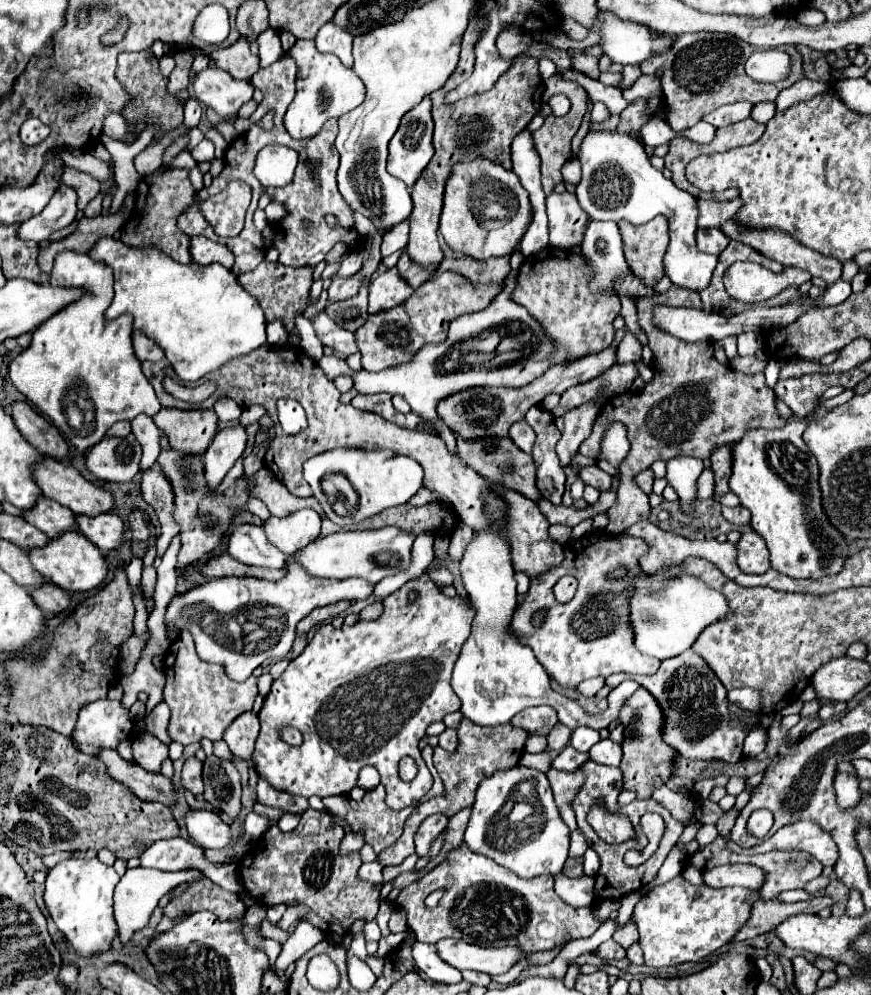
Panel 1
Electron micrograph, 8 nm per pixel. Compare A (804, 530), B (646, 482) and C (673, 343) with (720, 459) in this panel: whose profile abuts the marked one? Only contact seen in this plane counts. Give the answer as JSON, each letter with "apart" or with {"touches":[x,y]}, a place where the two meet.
{"A":{"touches":[731,467]},"B":"apart","C":{"touches":[719,446]}}

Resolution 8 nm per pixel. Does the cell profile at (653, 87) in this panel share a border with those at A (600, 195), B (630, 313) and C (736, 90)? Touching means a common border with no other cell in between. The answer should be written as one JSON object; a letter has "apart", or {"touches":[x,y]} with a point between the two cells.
{"A":"apart","B":"apart","C":{"touches":[661,86]}}

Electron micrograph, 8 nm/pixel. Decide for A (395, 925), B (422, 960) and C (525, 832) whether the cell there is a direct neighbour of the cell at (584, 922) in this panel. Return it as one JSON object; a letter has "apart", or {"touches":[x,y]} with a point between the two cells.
{"A":{"touches":[405,913]},"B":{"touches":[425,943]},"C":{"touches":[502,865]}}

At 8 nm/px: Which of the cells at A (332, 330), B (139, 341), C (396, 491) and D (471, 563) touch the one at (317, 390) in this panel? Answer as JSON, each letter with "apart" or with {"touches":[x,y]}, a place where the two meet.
{"A":"apart","B":{"touches":[154,361]},"C":{"touches":[361,448]},"D":{"touches":[483,510]}}

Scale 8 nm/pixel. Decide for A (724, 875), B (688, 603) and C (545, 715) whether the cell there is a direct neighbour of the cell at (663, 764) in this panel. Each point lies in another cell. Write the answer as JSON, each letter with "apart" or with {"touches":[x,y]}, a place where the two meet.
{"A":"apart","B":"apart","C":"apart"}

